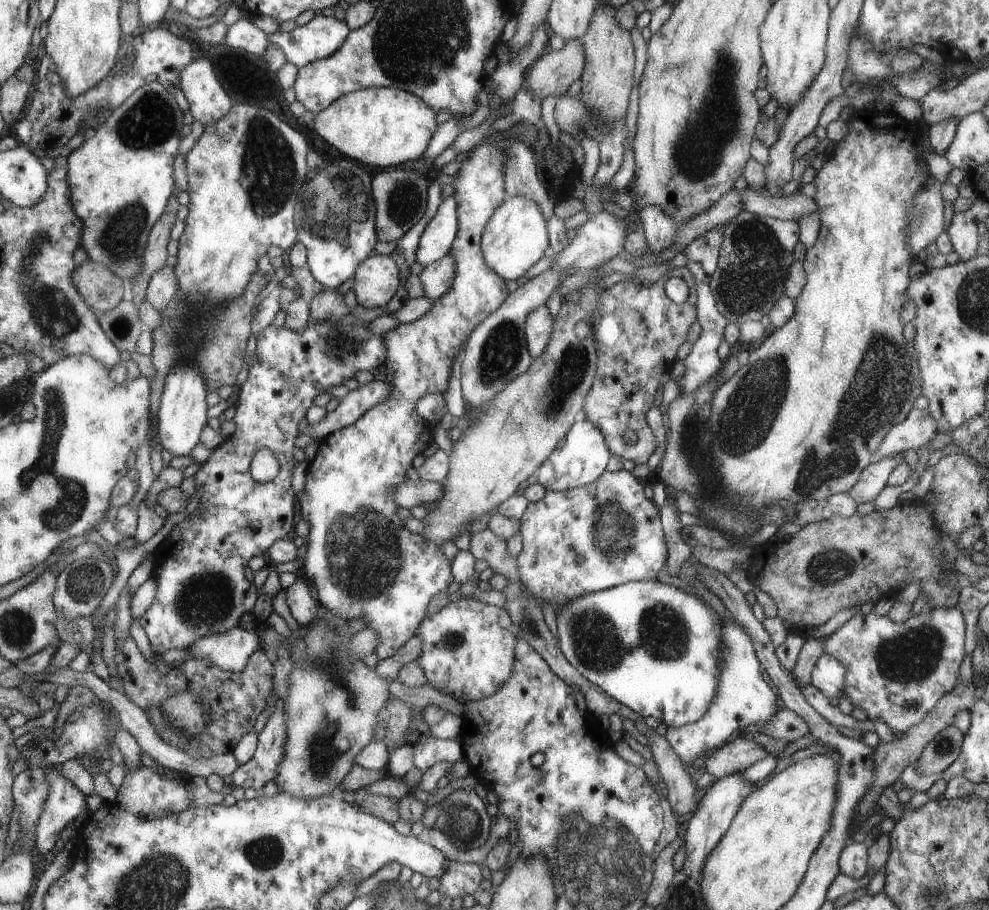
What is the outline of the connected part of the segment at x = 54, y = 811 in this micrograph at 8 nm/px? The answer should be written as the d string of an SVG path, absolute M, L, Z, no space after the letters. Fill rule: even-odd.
M55 765L48 766L46 772L52 790L38 824L37 841L37 848L44 856L55 850L62 832L72 822L77 823L77 818L82 812L90 809L89 796L86 796L72 780L64 777Z

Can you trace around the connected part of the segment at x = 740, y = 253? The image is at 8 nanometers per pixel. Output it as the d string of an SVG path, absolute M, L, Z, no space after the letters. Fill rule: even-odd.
M746 210L728 221L723 232L719 264L711 276L711 292L724 318L729 323L742 326L748 320L760 320L770 314L775 304L787 294L785 285L788 271L794 264L794 244L800 240L806 248L810 248L818 238L820 227L819 212L802 216L800 226L798 222L756 216Z

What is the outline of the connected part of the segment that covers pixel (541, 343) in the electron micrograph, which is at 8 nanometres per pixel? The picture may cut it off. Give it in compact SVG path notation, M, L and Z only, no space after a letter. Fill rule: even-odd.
M546 305L536 308L528 316L524 332L527 336L528 348L534 360L547 350L548 343L551 342L553 323L554 318Z

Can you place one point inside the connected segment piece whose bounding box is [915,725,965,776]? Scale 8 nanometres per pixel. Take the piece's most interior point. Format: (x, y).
(944, 748)

